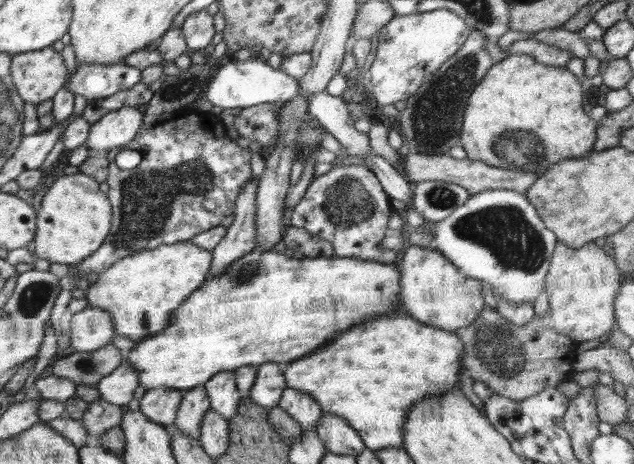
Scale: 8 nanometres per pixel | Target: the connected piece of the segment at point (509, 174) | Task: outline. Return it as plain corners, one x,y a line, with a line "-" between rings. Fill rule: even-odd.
409,153
404,159
400,160
400,163
402,173
412,185
426,181
446,181
466,188
471,195
488,189
510,189
524,194
528,187
532,185
532,181
536,181
538,175
544,173
542,167
540,169
534,169
534,171
512,171
510,169
499,169
480,160
471,160
468,157
454,159
454,157
450,157
449,153

